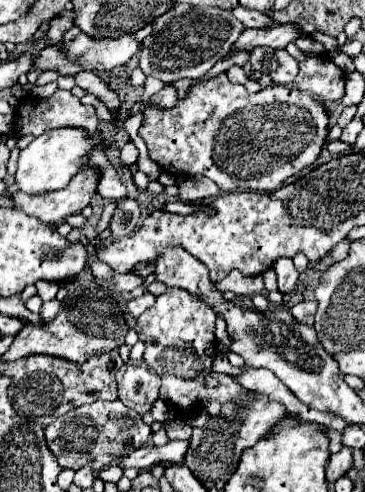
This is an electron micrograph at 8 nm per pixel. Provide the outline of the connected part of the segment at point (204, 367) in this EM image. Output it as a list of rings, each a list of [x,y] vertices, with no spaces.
[[[168,288],[162,296],[156,298],[156,304],[148,308],[144,314],[140,314],[136,332],[138,338],[146,342],[146,352],[142,360],[154,368],[154,372],[162,378],[160,386],[160,398],[178,412],[190,412],[200,402],[212,402],[218,400],[220,404],[226,404],[248,390],[244,390],[240,384],[236,384],[228,374],[216,374],[212,376],[220,382],[216,388],[204,386],[204,376],[210,372],[210,366],[214,362],[212,354],[206,360],[200,360],[198,354],[192,348],[214,348],[214,322],[216,314],[204,300],[196,298],[194,294],[182,290],[182,288]]]

